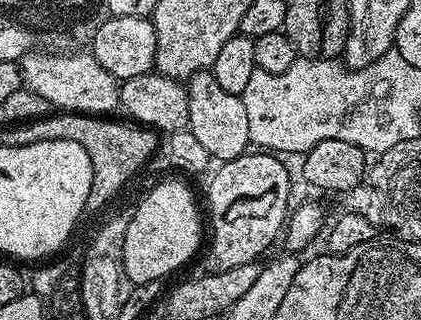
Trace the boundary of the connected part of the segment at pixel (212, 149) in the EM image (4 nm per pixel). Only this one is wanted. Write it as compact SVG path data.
M211 70L194 73L186 81L188 93L188 125L198 143L202 145L208 156L216 161L237 159L249 150L250 132L246 119L246 108L241 96L226 93L222 85L212 76Z

